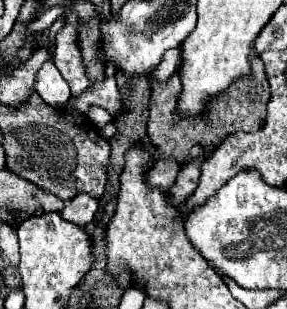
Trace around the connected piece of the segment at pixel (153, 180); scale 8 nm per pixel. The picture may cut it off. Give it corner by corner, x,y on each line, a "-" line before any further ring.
160,158
154,162
152,170
148,172
148,182
150,186
160,186
160,188
170,188
176,182
178,172
182,170
182,164
174,158

